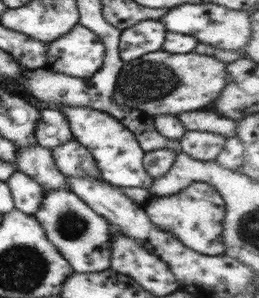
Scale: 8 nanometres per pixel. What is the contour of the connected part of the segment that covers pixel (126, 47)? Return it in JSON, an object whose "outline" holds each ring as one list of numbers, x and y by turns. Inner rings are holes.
{"outline":[[144,20,120,33,119,54,125,62,162,49,166,27,159,20]]}

